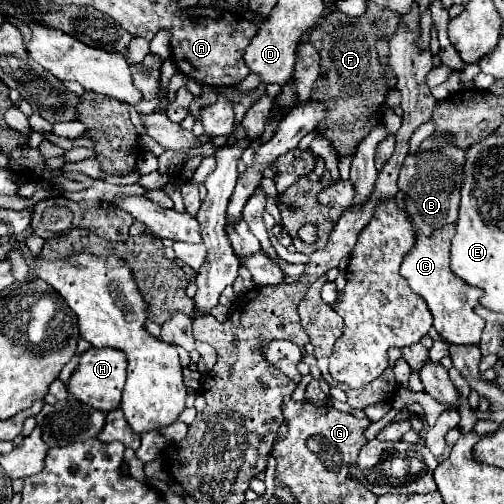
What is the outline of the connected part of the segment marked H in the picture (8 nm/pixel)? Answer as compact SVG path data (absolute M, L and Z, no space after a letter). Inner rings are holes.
M87 349L77 367L73 369L73 375L67 383L67 391L81 403L109 413L113 409L119 407L121 403L121 393L123 393L123 385L125 385L125 369L127 369L127 359L119 349Z

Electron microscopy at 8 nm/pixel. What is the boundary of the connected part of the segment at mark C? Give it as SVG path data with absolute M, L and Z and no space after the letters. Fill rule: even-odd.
M447 225L445 229L435 231L431 237L425 237L419 233L413 249L403 259L401 275L409 281L409 287L427 301L429 311L433 313L433 319L435 319L435 329L445 341L457 343L457 345L473 345L473 343L479 343L479 337L485 325L483 319L473 309L479 303L479 297L483 295L483 291L473 289L451 271L449 247L451 247L453 235L455 235L455 225Z

